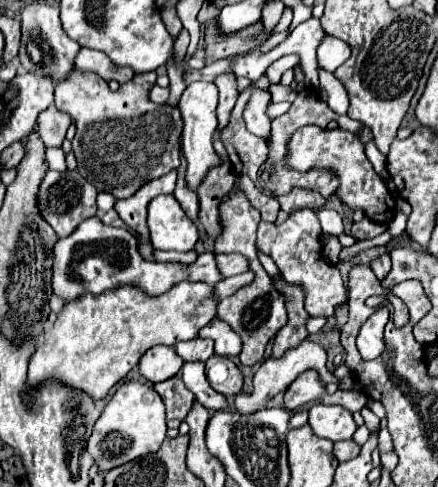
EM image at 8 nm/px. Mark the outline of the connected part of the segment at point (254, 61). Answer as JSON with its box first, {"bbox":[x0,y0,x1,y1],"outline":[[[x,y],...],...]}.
{"bbox":[231,47,279,81],"outline":[[[277,47],[273,51],[269,51],[269,53],[265,53],[265,55],[259,53],[259,51],[253,51],[253,53],[237,59],[235,65],[231,65],[231,73],[235,73],[237,77],[245,77],[251,79],[251,81],[257,81],[275,59],[279,59],[277,57]]]}

